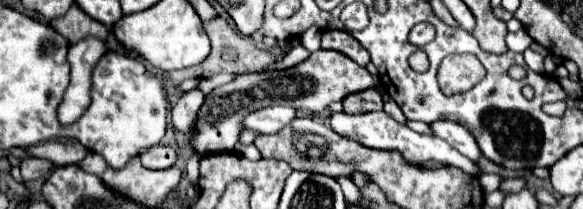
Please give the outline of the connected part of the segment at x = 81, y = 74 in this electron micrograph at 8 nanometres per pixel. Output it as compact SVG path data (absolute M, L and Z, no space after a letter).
M85 39L69 47L69 65L71 65L71 83L63 95L63 101L57 109L57 119L61 125L75 123L91 105L91 75L97 61L105 55L105 41Z

